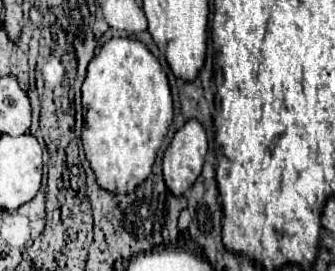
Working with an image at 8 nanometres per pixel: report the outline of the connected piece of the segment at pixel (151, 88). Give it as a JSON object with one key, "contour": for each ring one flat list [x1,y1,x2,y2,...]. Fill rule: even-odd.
{"contour":[[113,37,89,63,81,97,85,111,81,141,99,187,109,193,131,193,151,175,157,151,173,121,165,71,143,43]]}

